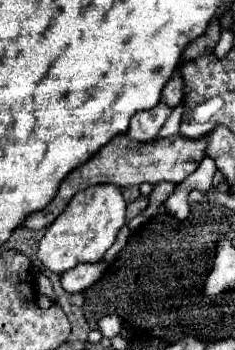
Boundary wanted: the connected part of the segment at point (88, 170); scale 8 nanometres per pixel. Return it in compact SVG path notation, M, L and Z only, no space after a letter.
M126 133L114 137L110 143L106 143L94 157L90 157L86 163L78 165L72 173L68 173L62 179L62 185L58 187L58 193L50 201L46 209L34 211L30 217L24 219L22 227L30 231L40 231L46 229L54 217L68 205L68 201L78 193L84 191L90 185L98 183L114 183L118 187L130 187L130 185L140 185L140 183L160 183L160 181L170 181L170 183L182 183L190 173L196 171L198 163L206 155L206 141L204 139L188 139L184 135L172 135L172 137L162 137L146 143L130 141Z

